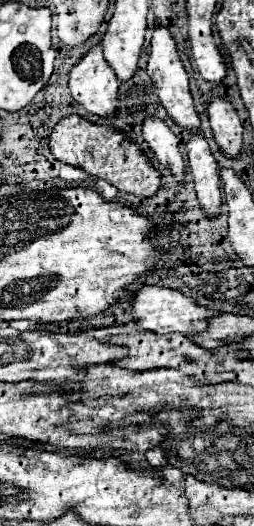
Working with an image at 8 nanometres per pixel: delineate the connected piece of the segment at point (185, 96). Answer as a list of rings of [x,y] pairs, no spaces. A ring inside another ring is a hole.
[[[156,26],[154,28],[154,34],[152,34],[152,48],[150,48],[150,60],[148,60],[148,74],[156,86],[156,92],[158,92],[158,98],[162,102],[162,106],[166,108],[168,116],[188,128],[188,130],[198,130],[200,128],[200,120],[198,120],[198,114],[194,110],[194,104],[192,104],[192,96],[190,96],[190,88],[188,88],[188,74],[180,62],[180,54],[178,54],[178,48],[176,48],[176,42],[174,38],[170,36],[170,30],[164,28],[164,26]]]

